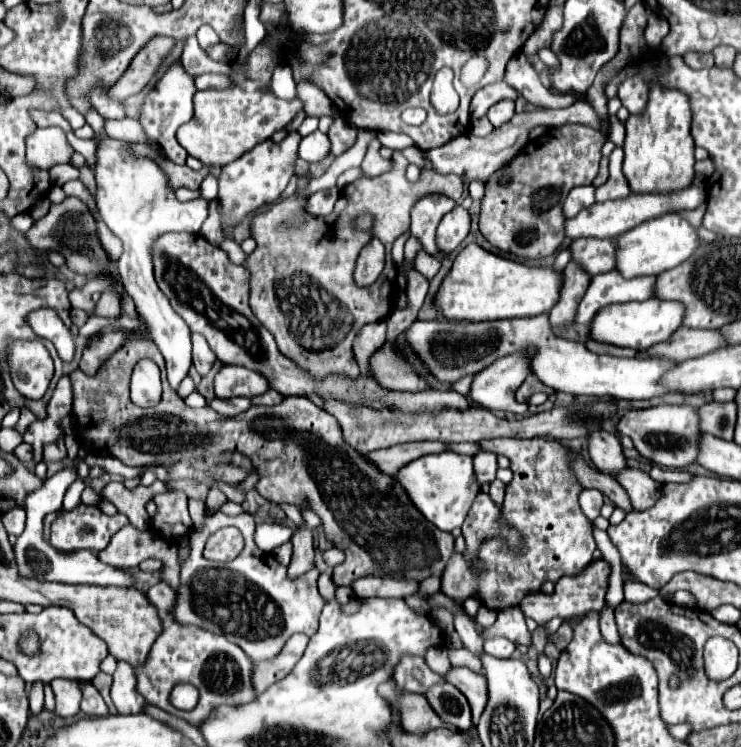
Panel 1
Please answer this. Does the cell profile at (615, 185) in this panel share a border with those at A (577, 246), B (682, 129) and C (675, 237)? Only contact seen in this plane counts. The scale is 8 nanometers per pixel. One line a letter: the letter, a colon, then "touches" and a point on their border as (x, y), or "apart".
A: apart
B: touches (622, 171)
C: apart

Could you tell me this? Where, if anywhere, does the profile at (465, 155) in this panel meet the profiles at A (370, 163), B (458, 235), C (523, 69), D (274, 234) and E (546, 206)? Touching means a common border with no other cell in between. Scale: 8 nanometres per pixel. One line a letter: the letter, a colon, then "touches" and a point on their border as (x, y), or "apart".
A: apart
B: apart
C: touches (554, 109)
D: touches (440, 172)
E: touches (582, 125)

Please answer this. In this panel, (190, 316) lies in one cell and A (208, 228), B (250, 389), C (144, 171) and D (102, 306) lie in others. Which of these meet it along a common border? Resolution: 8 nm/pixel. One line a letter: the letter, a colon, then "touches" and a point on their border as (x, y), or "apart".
A: touches (208, 240)
B: touches (251, 369)
C: touches (156, 280)
D: apart

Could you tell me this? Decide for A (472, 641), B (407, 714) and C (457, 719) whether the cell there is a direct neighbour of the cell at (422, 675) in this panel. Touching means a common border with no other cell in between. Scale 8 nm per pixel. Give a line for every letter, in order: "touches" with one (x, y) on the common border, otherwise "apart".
A: apart
B: touches (405, 691)
C: touches (432, 686)

